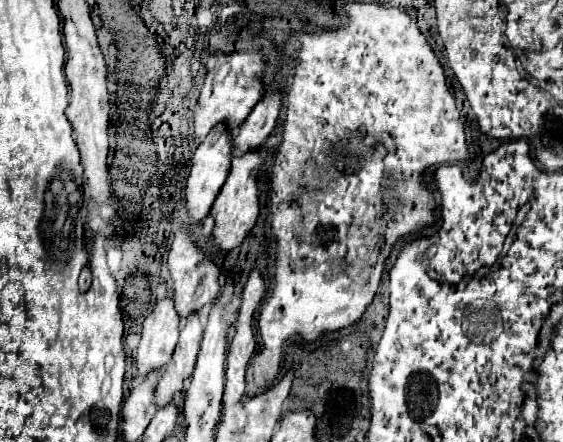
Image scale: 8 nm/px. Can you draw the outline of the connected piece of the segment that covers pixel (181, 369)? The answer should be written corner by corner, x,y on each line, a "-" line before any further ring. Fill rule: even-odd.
189,314
185,318
185,326
181,330
179,342
175,346
171,362
165,366
165,372
157,384
157,396
155,404
165,406
173,400
177,392
183,390
185,378
193,372
197,364
197,354
201,350
201,340
203,340
203,322
199,314

